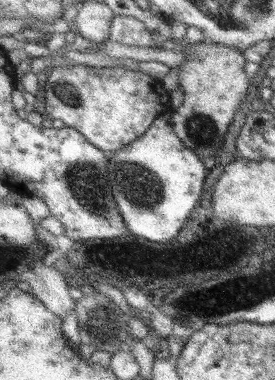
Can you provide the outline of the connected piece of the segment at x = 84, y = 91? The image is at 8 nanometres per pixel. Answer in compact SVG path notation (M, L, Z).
M71 66L71 67L56 67L50 68L47 74L47 80L45 80L45 112L49 119L61 120L64 122L68 128L80 132L84 139L86 139L90 144L93 144L98 150L103 151L107 155L117 153L121 151L124 147L127 147L131 142L139 139L147 129L153 124L153 121L170 109L170 93L168 93L161 86L161 81L139 72L137 68L130 70L125 68L91 68L89 66Z

